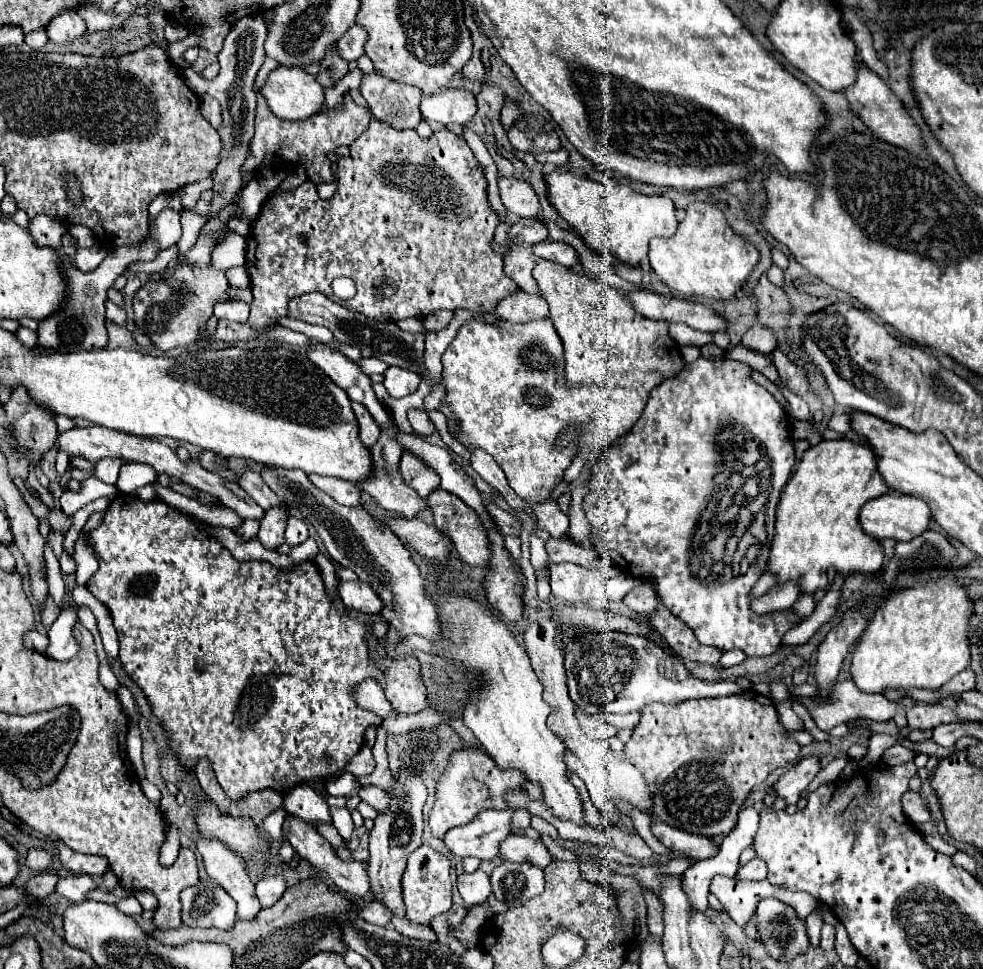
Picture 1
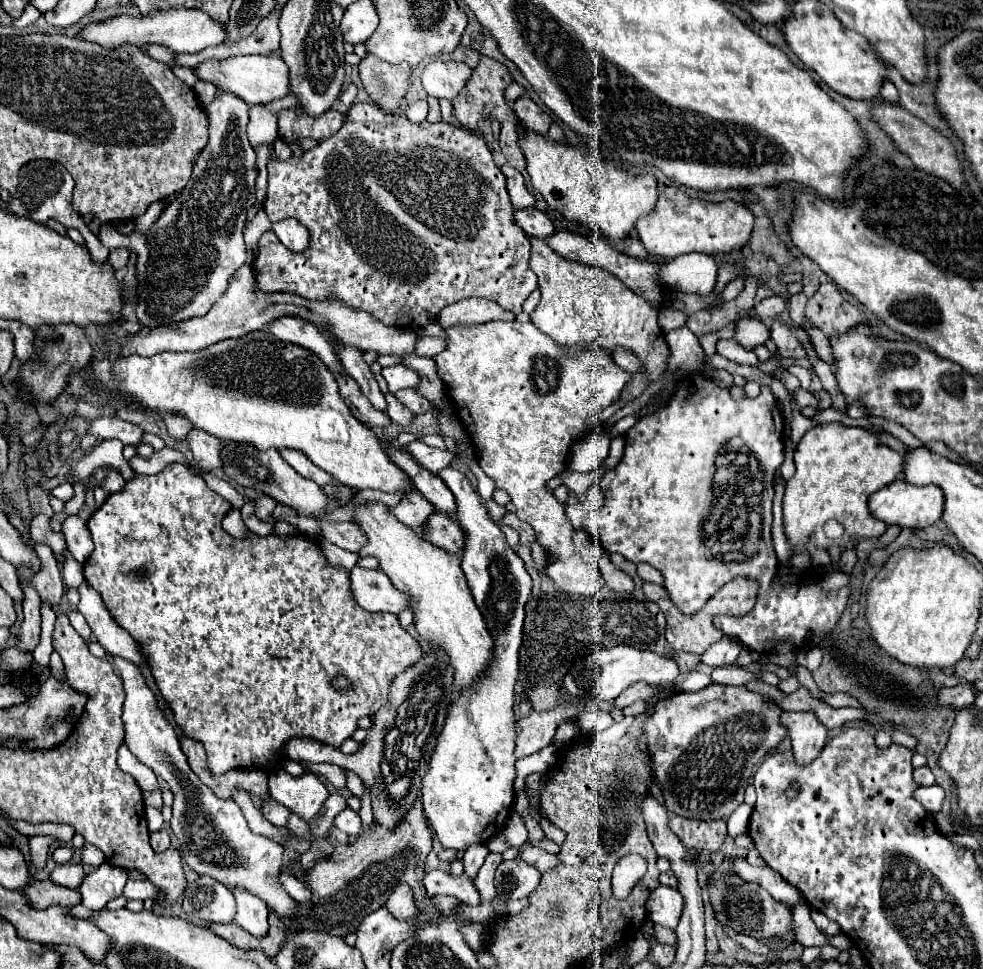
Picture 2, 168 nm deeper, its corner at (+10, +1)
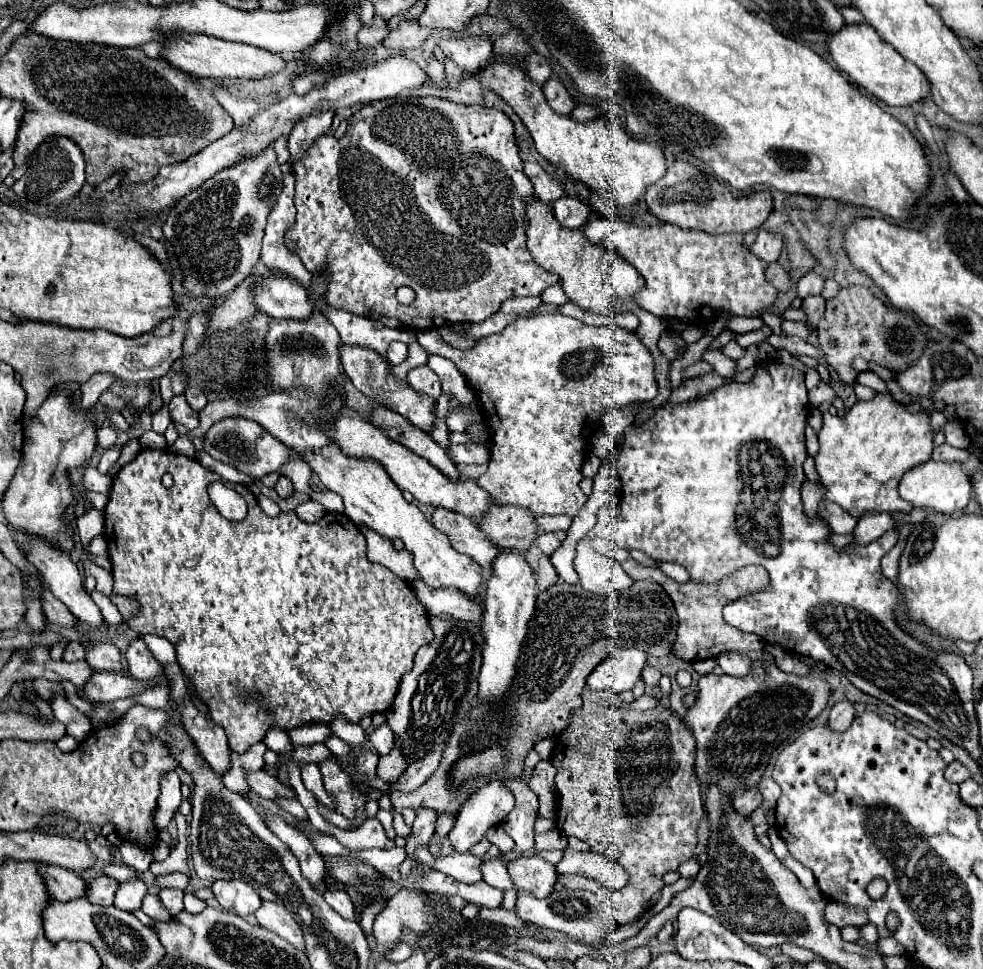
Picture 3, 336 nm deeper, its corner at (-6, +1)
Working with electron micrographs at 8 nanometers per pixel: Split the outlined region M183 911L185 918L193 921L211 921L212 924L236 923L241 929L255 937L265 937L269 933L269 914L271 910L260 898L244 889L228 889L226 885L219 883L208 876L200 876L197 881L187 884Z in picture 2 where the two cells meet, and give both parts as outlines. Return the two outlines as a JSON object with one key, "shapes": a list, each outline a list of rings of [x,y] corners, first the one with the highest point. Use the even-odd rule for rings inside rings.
{"shapes":[[[[208,876],[187,884],[183,911],[193,921],[211,921],[212,924],[232,923],[237,911],[232,890]]],[[[244,889],[232,890],[236,898],[237,911],[233,922],[248,934],[255,937],[265,937],[269,933],[269,914],[271,910],[260,898]]]]}

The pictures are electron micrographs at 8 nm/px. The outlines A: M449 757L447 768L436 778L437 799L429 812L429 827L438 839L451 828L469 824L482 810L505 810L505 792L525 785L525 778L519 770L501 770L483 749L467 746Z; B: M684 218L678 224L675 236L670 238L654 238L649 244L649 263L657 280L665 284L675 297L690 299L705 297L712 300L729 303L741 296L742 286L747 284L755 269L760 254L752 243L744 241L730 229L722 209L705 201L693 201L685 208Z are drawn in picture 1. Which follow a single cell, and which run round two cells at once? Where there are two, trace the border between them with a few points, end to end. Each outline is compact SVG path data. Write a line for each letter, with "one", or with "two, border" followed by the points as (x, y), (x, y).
A: one
B: one

